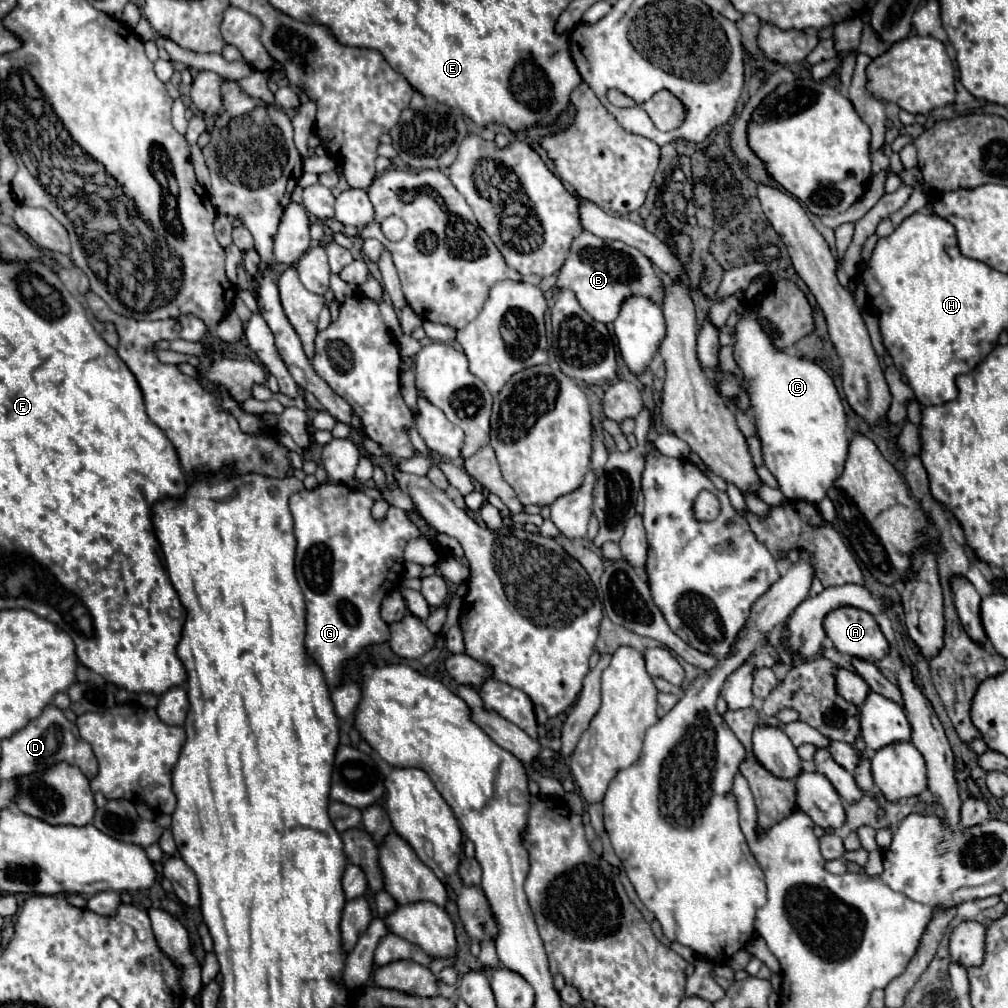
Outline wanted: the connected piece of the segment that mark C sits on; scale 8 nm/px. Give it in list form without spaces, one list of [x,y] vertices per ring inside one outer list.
[[[745,308],[743,318],[737,322],[735,360],[743,370],[743,386],[747,388],[747,396],[751,402],[749,412],[753,412],[753,418],[757,422],[757,436],[763,444],[765,466],[777,478],[781,492],[789,500],[805,500],[809,504],[819,504],[827,496],[827,490],[833,486],[833,480],[841,476],[849,450],[847,416],[831,376],[811,360],[775,350],[767,332],[761,330],[761,320],[757,318],[757,312],[753,308]]]

